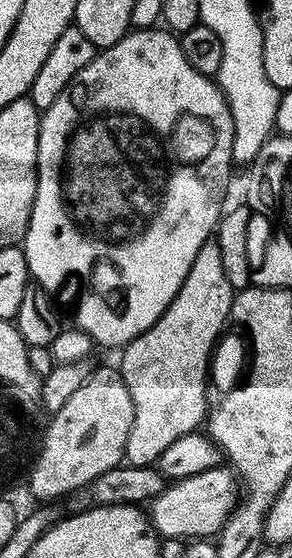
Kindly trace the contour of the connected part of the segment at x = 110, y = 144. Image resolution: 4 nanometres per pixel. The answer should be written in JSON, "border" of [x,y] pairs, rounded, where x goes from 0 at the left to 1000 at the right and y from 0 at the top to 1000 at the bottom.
{"border":[[[555,48],[438,56],[387,82],[349,88],[291,125],[277,125],[229,149],[229,158],[154,195],[134,211],[127,247],[127,341],[113,355],[113,376],[72,443],[92,464],[103,500],[243,557],[253,586],[274,588],[329,618],[418,625],[445,609],[466,609],[592,541],[675,448],[726,428],[767,378],[764,349],[791,323],[798,289],[798,211],[764,165],[726,138],[682,131],[623,95],[616,73]]]}

